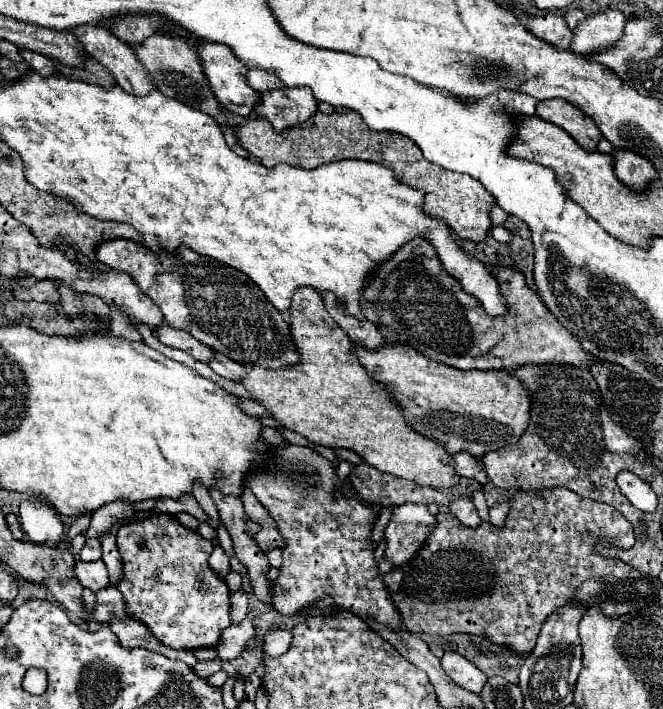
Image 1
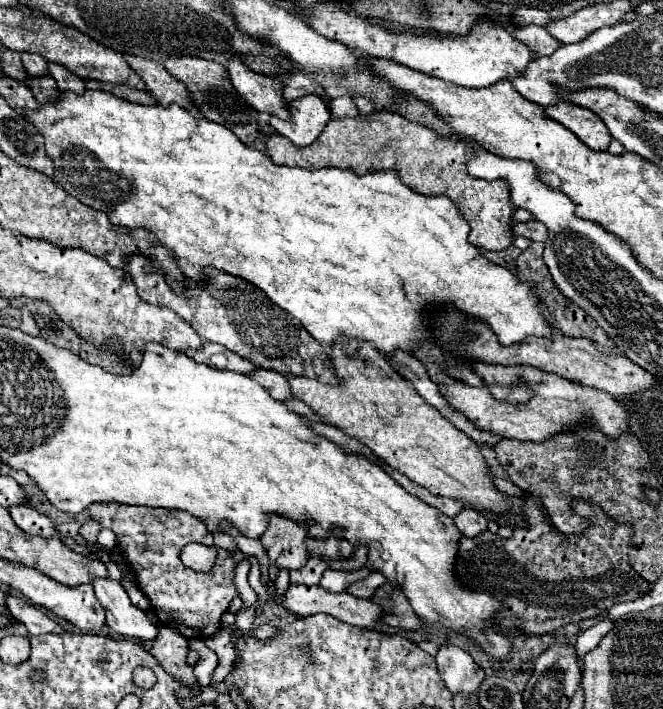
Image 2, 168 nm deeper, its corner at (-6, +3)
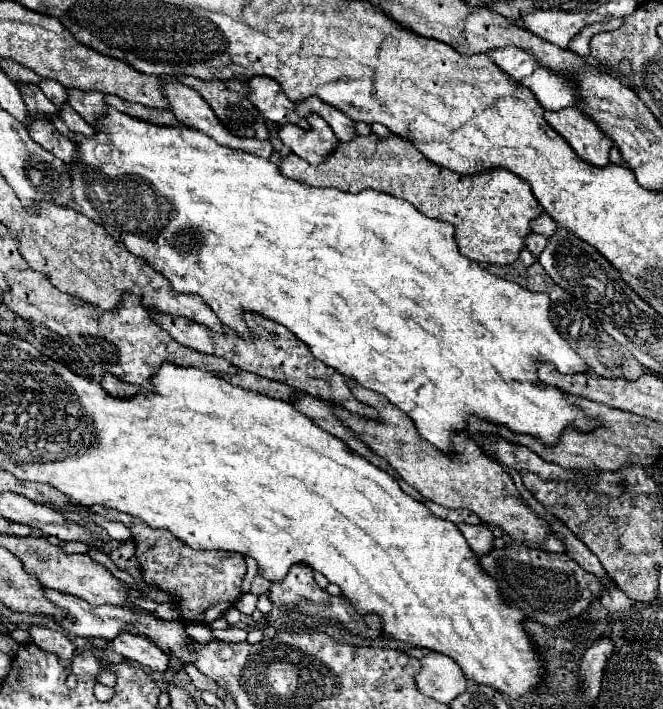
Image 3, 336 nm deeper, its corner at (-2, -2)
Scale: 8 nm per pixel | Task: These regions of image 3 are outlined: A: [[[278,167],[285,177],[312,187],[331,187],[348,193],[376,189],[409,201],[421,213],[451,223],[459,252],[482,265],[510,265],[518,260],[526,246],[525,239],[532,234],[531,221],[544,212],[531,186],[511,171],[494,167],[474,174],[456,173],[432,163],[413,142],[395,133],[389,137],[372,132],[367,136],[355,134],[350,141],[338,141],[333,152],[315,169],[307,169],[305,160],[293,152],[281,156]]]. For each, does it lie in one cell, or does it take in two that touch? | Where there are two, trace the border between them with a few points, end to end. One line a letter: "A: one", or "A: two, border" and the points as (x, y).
A: one

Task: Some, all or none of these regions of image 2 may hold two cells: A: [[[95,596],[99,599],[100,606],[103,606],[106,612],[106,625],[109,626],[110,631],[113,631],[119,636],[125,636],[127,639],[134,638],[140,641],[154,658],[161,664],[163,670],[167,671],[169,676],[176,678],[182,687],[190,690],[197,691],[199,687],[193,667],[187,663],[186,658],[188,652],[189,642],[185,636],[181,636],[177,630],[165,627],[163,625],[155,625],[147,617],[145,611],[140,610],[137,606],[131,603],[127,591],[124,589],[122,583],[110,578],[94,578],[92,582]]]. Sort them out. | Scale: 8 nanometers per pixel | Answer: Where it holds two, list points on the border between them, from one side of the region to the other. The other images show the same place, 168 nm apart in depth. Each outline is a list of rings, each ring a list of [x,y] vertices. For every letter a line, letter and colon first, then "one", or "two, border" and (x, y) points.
A: two, border (158, 625), (157, 636), (153, 640), (140, 641)

